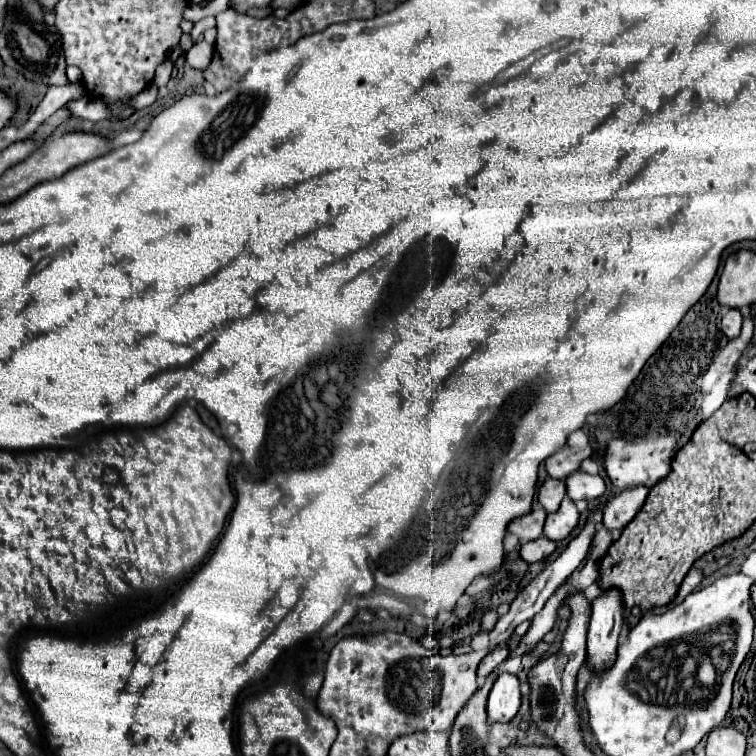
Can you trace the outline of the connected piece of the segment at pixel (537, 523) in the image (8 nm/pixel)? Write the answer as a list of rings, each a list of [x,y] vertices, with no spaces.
[[[533,506],[531,512],[515,518],[515,522],[511,520],[511,524],[507,526],[507,530],[509,530],[511,534],[515,534],[521,542],[535,540],[535,538],[539,538],[541,532],[543,532],[545,516],[547,516],[547,512],[543,510],[543,506]]]

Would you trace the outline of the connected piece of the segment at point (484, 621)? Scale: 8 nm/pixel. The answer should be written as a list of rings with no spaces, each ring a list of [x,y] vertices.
[[[487,610],[487,612],[483,614],[483,618],[481,618],[481,632],[491,632],[497,620],[499,620],[497,610]]]

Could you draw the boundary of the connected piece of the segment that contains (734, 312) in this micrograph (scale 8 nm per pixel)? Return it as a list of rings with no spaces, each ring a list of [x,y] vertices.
[[[731,308],[723,314],[723,320],[721,320],[721,326],[723,326],[723,332],[727,338],[735,338],[741,330],[741,322],[743,322],[743,316],[737,308]]]

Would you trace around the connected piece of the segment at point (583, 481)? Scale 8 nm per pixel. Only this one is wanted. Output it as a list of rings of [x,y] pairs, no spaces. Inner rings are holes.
[[[573,472],[567,480],[567,496],[577,502],[577,500],[595,500],[605,492],[605,482],[601,476],[591,476],[587,472]]]

